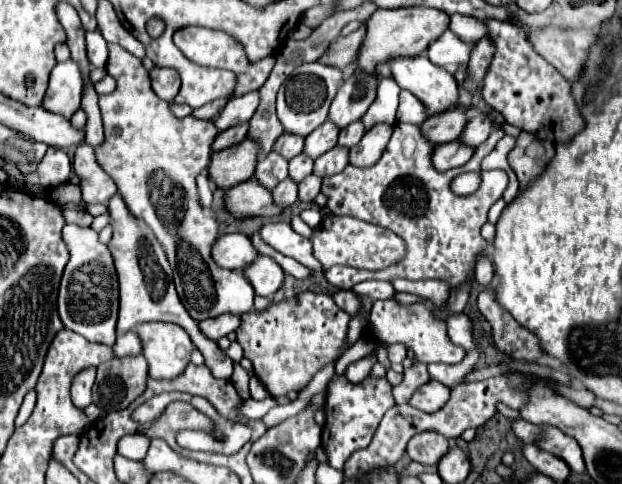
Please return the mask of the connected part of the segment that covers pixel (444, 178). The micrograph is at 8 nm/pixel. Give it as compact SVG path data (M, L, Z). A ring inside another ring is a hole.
M397 123L393 135L381 155L381 159L371 167L353 167L347 165L341 173L323 179L321 193L329 199L327 207L333 215L355 217L373 225L391 229L397 235L403 235L409 255L405 263L389 267L389 271L357 271L347 265L333 265L325 271L327 281L337 289L353 289L353 285L369 279L393 281L393 279L439 279L455 289L465 281L473 279L475 257L483 253L489 243L481 237L481 225L487 221L489 207L503 195L507 187L507 173L501 169L483 171L481 159L493 149L493 143L501 139L501 129L495 127L491 135L475 149L473 157L451 171L435 171L429 153L431 143L421 135L417 125ZM461 173L479 173L481 185L471 195L455 195L451 191L451 181Z

